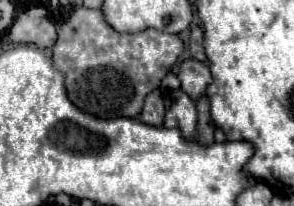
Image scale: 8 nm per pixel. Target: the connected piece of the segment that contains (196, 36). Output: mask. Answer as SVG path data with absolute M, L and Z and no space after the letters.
M193 27L191 35L189 35L189 51L191 57L199 59L199 61L207 61L205 51L203 51L203 29L201 27Z

